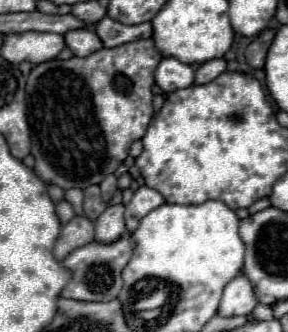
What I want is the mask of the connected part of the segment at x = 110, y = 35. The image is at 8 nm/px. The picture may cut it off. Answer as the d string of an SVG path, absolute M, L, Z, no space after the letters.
M105 17L97 23L95 33L101 37L105 47L119 47L119 45L129 43L129 41L151 37L153 35L153 25L149 21L139 23L139 25L123 25L119 21L113 21L111 17Z

